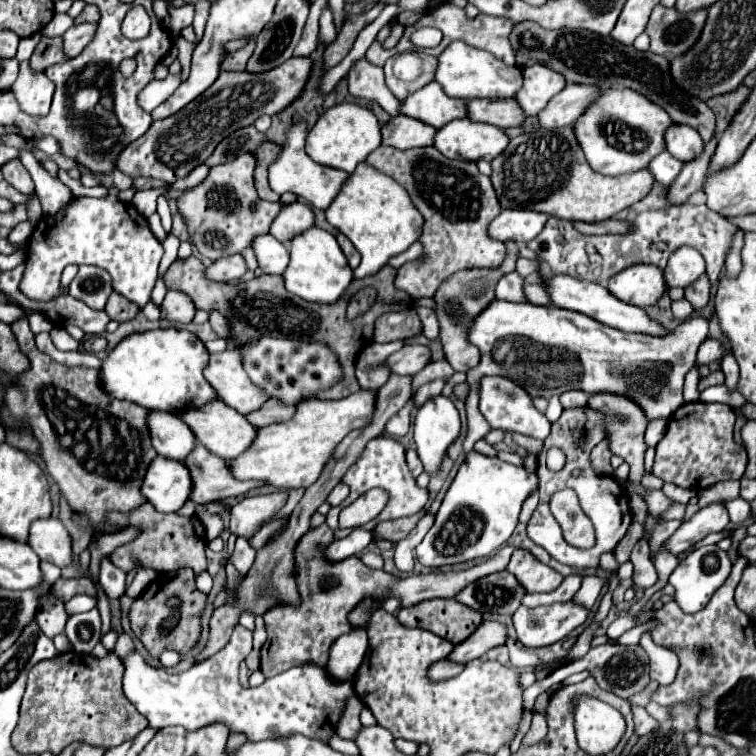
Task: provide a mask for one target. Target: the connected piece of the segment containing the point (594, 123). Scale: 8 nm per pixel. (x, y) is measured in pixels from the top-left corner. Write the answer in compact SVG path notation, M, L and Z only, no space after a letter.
M605 89L603 97L579 117L575 131L579 135L579 145L591 163L591 167L603 175L623 175L647 169L651 159L665 151L665 131L673 127L675 121L669 113L647 101L641 93L633 89Z

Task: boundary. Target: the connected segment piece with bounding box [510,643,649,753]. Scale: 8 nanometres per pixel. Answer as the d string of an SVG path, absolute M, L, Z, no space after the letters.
M599 645L599 647L593 647L583 659L579 661L571 661L567 665L561 665L559 669L555 669L551 675L547 675L545 679L537 681L535 685L531 685L523 692L523 701L525 703L525 713L521 721L519 733L517 733L513 743L510 745L511 753L515 753L521 746L521 741L524 735L529 730L532 721L532 713L535 701L541 693L545 693L549 687L561 683L565 677L569 677L571 673L579 673L579 671L589 671L591 677L595 677L597 685L601 689L607 689L615 695L619 695L621 699L629 699L631 695L635 695L637 691L641 691L647 683L649 683L649 657L645 653L645 649L641 645Z

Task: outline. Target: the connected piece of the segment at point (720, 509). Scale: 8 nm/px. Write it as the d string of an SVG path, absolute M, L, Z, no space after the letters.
M715 501L715 503L699 509L697 515L693 515L693 519L689 519L687 523L681 523L681 527L667 539L665 547L673 555L677 555L677 553L685 551L689 545L703 539L705 535L727 529L727 525L729 525L727 507L723 501Z

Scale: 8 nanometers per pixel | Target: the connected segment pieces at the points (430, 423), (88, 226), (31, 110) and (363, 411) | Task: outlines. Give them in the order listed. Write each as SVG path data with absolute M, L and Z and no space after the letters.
M437 395L419 407L415 415L415 445L425 473L435 475L441 471L447 449L461 435L459 411L451 399Z
M109 189L109 195L103 199L91 199L91 197L75 197L71 199L61 211L57 211L51 217L43 217L39 225L33 229L29 237L29 251L27 251L27 269L21 281L21 289L31 299L51 299L59 295L61 285L59 277L63 267L67 265L97 265L111 273L113 289L123 295L125 299L133 301L137 307L145 307L151 299L151 291L157 281L159 261L163 257L163 247L155 239L155 235L149 229L147 219L137 211L131 209L131 203L123 203L117 197L115 189Z
M29 61L21 63L19 77L11 87L21 111L29 115L47 115L55 83L45 77L43 71L33 71Z
M359 389L353 395L335 401L325 399L303 401L297 405L297 413L291 421L261 427L255 437L255 445L251 445L251 449L247 449L243 457L237 457L231 463L231 471L239 479L265 479L275 487L307 489L319 479L343 437L353 429L361 429L367 423L371 423L375 401L377 391L373 389Z

